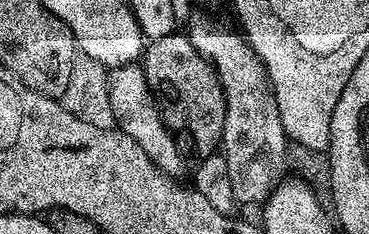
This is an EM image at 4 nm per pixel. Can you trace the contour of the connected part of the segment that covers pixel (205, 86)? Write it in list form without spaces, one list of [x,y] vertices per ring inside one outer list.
[[[183,32],[151,39],[142,55],[142,65],[144,74],[168,74],[164,82],[172,82],[172,86],[180,86],[180,90],[184,90],[184,94],[176,94],[176,98],[180,98],[180,106],[184,106],[184,130],[196,130],[194,140],[200,138],[200,142],[204,142],[204,155],[208,154],[212,138],[216,138],[216,134],[224,134],[220,130],[220,122],[226,124],[226,96],[215,66],[200,53],[195,41]]]

